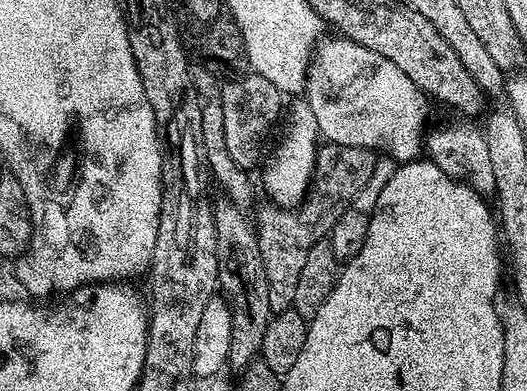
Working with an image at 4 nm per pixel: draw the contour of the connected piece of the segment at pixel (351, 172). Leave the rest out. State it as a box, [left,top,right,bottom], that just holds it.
[257,144,376,278]

